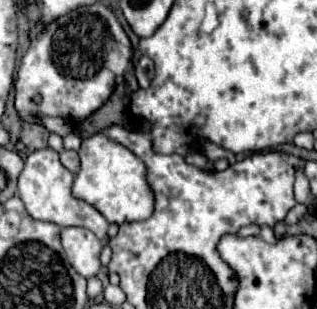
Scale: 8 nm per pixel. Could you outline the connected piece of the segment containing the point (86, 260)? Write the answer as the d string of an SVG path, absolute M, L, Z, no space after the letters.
M65 227L61 229L61 241L71 267L79 275L89 279L99 273L99 253L103 243L91 231L85 231L81 227Z

